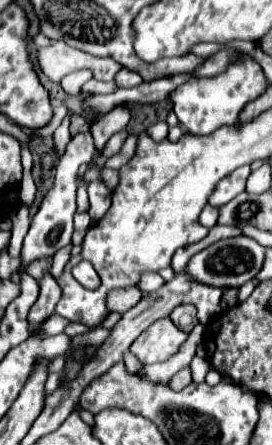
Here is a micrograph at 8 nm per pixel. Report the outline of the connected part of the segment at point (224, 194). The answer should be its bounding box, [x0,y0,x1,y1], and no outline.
[210,165,250,207]

